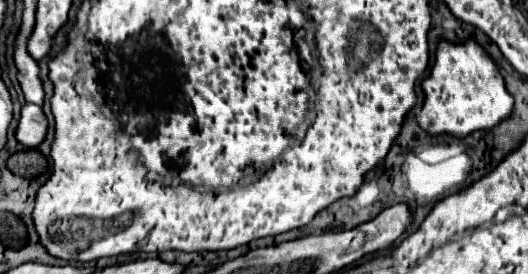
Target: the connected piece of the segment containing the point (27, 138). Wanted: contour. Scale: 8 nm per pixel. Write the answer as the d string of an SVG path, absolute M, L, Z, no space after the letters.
M26 104L22 108L22 118L16 130L16 138L18 142L26 144L26 146L38 146L44 142L48 134L48 120L42 112L40 106L36 104Z

